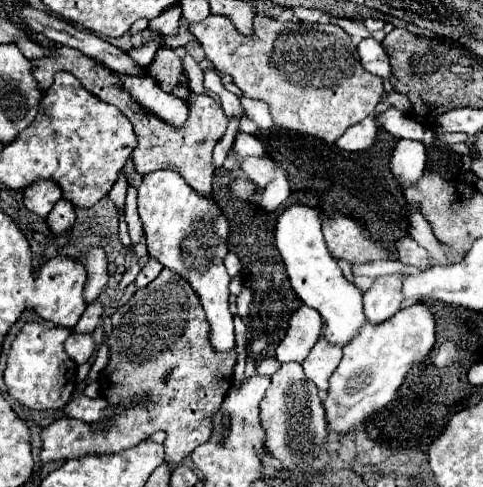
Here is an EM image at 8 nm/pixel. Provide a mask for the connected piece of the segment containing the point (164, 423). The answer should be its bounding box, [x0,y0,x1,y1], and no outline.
[41,269,237,464]

